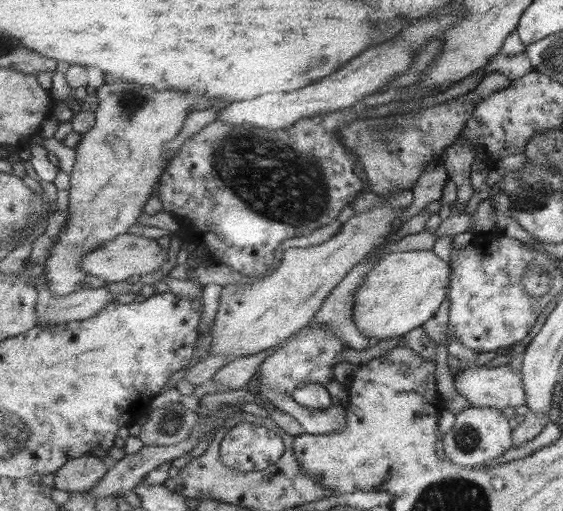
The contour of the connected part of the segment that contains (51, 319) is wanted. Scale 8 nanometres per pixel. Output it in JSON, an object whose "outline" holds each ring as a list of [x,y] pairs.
{"outline":[[[43,282],[43,284],[39,284],[39,290],[41,290],[41,301],[39,301],[39,306],[37,306],[39,324],[65,324],[78,320],[89,320],[93,316],[97,316],[99,312],[103,312],[109,304],[115,303],[113,292],[104,287],[83,289],[73,292],[69,296],[59,296],[59,294],[55,294],[55,292],[50,290],[46,282]]]}

